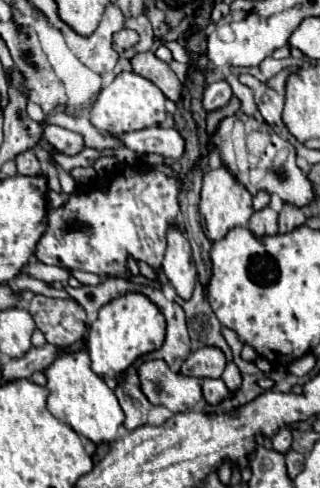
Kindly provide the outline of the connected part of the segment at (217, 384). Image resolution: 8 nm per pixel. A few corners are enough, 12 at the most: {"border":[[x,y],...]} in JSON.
{"border":[[202,379],[206,403],[216,405],[228,395],[222,379]]}

